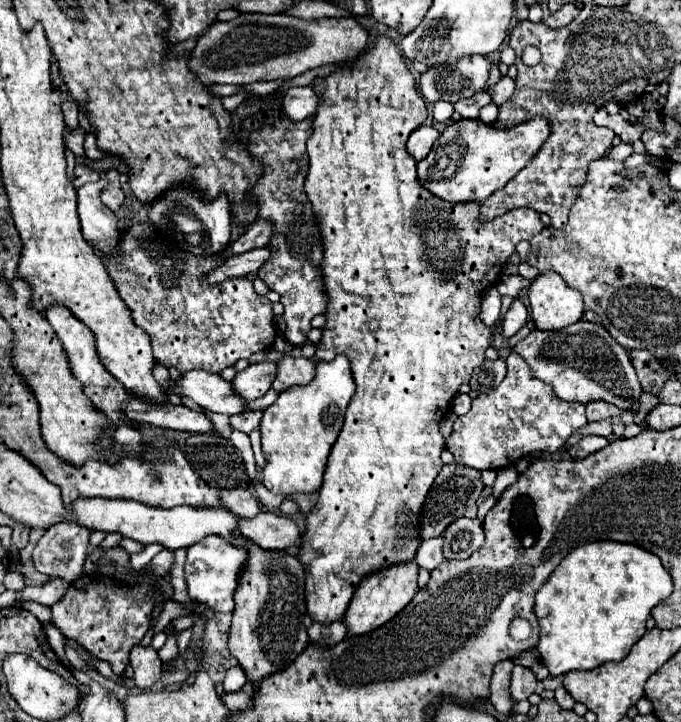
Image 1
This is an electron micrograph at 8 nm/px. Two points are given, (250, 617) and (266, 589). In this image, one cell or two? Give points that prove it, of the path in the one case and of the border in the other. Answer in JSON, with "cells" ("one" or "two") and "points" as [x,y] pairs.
{"cells":"one","points":[[258,604]]}

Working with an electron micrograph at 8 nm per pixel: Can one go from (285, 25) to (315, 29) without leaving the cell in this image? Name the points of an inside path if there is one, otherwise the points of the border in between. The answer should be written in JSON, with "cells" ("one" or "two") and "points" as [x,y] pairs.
{"cells":"one","points":[[300,26]]}

